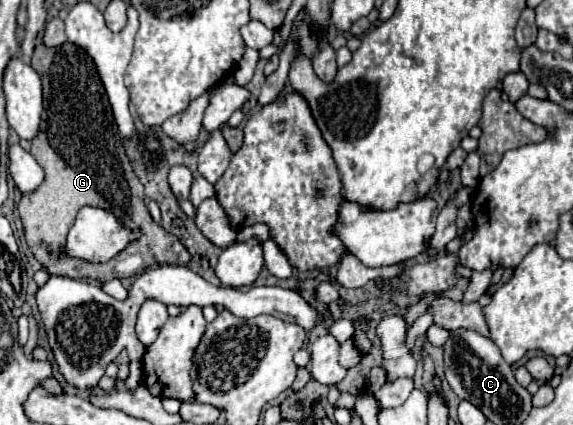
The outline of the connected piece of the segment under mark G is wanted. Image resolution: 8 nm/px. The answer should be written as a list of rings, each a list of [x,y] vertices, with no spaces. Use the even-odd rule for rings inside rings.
[[[38,43],[36,51],[32,55],[32,67],[42,79],[44,113],[42,113],[40,133],[32,139],[32,151],[30,153],[34,155],[38,165],[44,169],[46,177],[44,177],[44,183],[34,193],[22,195],[20,205],[18,205],[18,213],[20,213],[22,225],[24,225],[26,243],[28,243],[30,251],[34,253],[36,261],[50,275],[62,275],[62,277],[70,277],[70,279],[96,279],[96,281],[102,281],[102,283],[110,281],[110,279],[136,277],[136,275],[142,273],[142,269],[146,271],[152,265],[188,265],[192,257],[186,251],[186,247],[178,241],[178,237],[164,231],[150,217],[150,213],[146,209],[146,203],[144,203],[144,199],[146,199],[144,187],[140,187],[140,181],[138,179],[126,179],[124,143],[122,143],[120,135],[110,129],[110,119],[114,119],[112,107],[108,103],[108,97],[106,97],[102,81],[96,73],[96,67],[94,67],[92,59],[86,55],[86,51],[72,45],[72,43],[64,43],[62,47],[56,47],[56,49],[50,49],[44,43]],[[70,111],[90,111],[90,125],[88,125],[88,113],[70,113]],[[82,207],[100,207],[100,209],[112,211],[124,227],[138,229],[142,233],[140,239],[132,241],[126,249],[122,249],[108,263],[90,263],[90,261],[84,261],[84,259],[68,257],[64,253],[66,235],[68,235],[70,227],[74,225],[78,209],[82,209]]]

